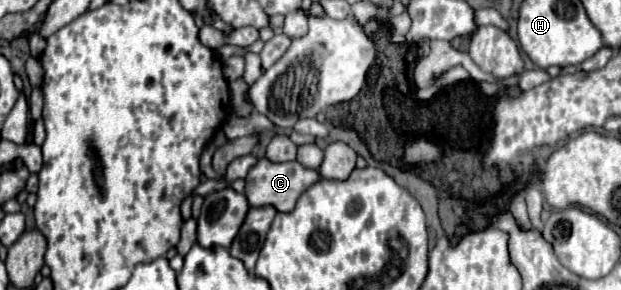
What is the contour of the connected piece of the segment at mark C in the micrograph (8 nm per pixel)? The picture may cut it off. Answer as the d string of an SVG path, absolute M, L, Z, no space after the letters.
M261 157L257 165L249 171L245 179L245 195L253 207L273 205L277 211L291 211L299 199L299 195L313 185L321 175L315 169L303 167L299 161L287 161L287 163L271 163L267 157Z

